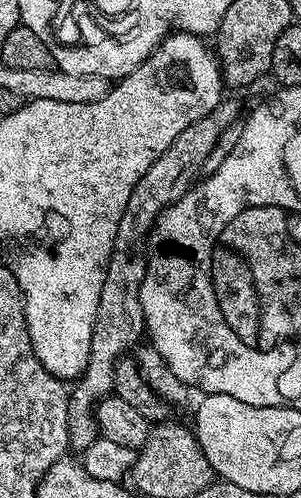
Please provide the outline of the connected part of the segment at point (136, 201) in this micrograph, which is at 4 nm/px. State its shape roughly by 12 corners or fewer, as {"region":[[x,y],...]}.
{"region":[[221,99],[138,179],[104,268],[69,450],[98,436],[96,406],[145,332],[140,288],[153,225],[197,184],[235,123]]}

